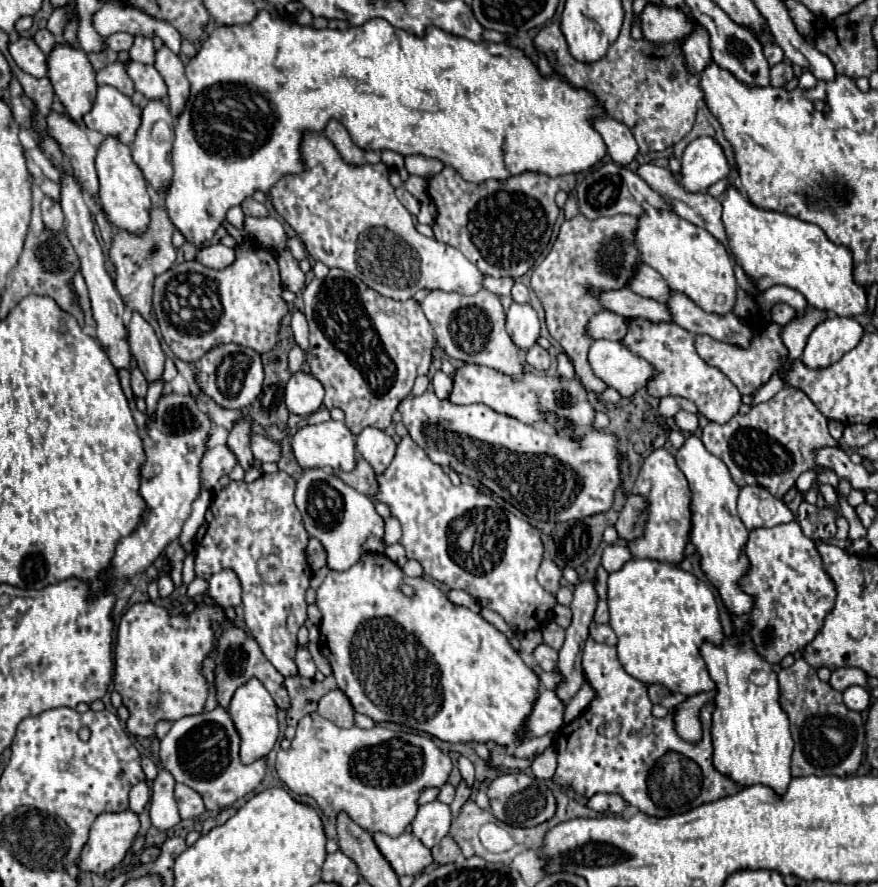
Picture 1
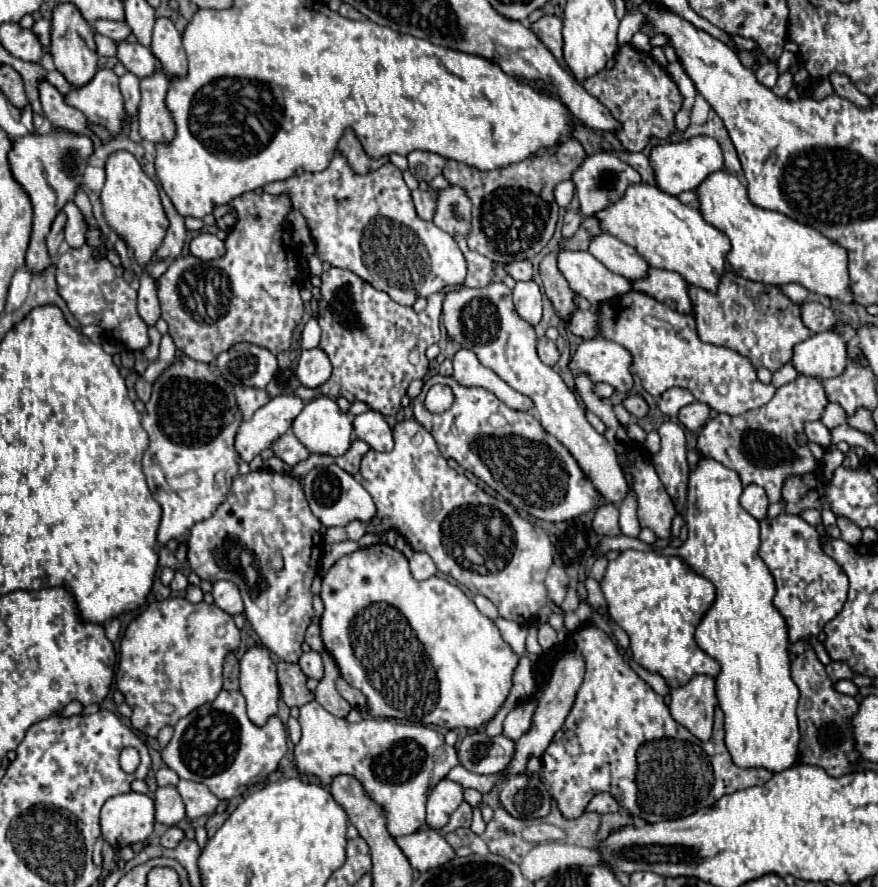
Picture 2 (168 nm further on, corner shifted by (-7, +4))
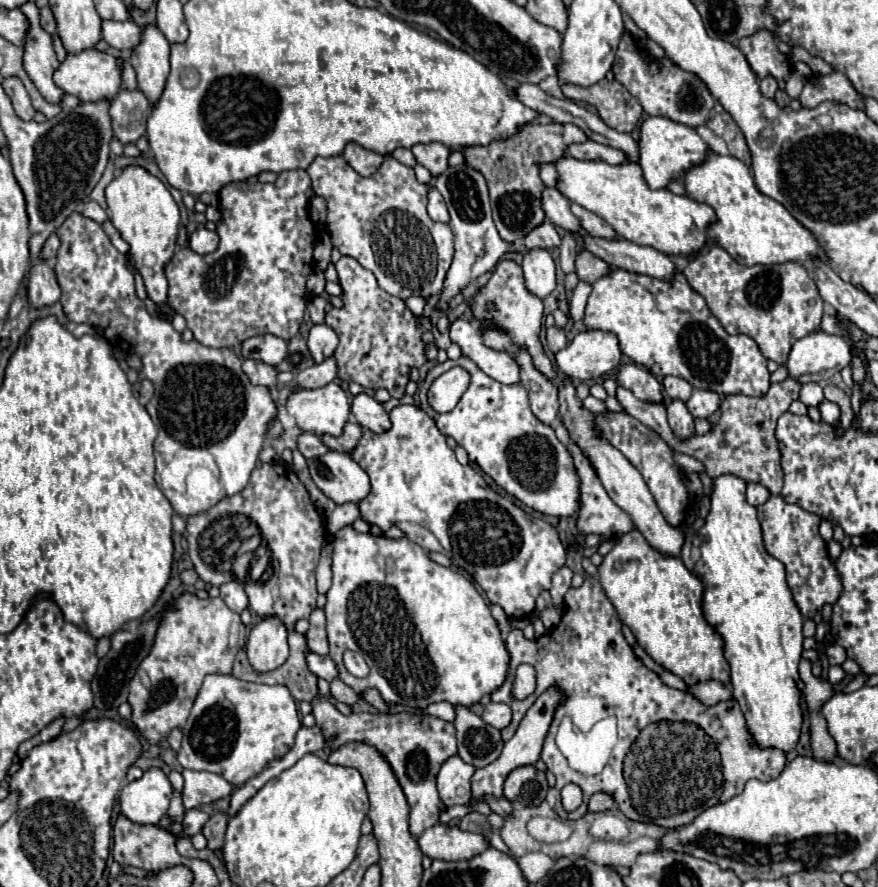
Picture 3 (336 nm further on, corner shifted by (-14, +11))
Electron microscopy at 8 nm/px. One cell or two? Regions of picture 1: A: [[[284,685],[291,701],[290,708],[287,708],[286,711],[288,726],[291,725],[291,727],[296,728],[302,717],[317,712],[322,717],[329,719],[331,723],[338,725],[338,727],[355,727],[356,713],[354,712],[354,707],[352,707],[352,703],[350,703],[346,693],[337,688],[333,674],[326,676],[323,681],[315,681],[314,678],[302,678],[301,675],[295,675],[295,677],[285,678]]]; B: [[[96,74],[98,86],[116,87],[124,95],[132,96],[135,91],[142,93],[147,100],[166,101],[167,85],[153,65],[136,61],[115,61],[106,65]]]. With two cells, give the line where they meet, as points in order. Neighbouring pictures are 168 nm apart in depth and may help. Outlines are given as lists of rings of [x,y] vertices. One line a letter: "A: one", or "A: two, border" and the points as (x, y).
A: two, border (336, 688), (326, 692), (318, 700), (317, 711)
B: two, border (129, 61), (126, 64), (126, 73), (133, 82), (135, 90)

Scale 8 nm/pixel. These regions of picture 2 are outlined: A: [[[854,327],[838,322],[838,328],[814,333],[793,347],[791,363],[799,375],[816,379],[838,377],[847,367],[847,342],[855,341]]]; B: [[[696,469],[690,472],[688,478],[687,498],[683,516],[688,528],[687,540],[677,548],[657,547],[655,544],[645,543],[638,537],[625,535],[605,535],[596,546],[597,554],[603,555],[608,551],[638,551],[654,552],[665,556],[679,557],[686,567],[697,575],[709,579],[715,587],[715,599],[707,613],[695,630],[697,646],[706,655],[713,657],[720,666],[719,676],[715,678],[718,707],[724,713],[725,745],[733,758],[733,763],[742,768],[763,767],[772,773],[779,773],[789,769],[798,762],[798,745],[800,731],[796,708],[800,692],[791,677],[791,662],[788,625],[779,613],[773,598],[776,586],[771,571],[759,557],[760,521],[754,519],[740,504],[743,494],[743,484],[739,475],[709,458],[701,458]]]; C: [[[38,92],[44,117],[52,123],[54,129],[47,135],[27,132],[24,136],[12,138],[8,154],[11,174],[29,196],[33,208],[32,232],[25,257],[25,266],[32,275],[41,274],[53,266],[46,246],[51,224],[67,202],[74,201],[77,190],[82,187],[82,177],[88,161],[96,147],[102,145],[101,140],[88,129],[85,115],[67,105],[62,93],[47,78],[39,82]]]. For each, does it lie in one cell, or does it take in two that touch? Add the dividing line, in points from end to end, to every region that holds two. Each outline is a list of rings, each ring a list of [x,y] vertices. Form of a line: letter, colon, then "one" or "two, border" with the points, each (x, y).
A: one
B: one
C: two, border (54, 128), (63, 128), (76, 134), (86, 134), (96, 146)

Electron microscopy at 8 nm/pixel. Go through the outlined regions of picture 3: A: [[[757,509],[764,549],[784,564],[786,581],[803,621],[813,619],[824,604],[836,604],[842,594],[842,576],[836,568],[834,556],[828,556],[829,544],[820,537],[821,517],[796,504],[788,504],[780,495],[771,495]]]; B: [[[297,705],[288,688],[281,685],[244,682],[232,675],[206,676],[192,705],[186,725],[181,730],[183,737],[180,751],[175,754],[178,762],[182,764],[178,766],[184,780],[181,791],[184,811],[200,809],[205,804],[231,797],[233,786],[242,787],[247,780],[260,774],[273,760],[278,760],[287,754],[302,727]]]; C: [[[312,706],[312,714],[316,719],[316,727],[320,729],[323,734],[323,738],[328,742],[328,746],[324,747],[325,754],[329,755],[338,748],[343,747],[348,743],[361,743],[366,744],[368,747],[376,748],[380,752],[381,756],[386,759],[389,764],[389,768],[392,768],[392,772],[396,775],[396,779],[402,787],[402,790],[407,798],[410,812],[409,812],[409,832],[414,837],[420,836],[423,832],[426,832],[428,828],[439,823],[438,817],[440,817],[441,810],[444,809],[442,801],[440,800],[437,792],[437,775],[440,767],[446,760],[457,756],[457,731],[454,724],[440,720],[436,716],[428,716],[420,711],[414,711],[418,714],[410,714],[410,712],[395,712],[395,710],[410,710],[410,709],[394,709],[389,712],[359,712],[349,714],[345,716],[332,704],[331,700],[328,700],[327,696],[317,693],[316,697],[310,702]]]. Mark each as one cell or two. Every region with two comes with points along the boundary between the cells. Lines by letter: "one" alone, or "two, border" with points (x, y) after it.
A: one
B: two, border (180, 769), (213, 771), (219, 773), (233, 785)
C: one

